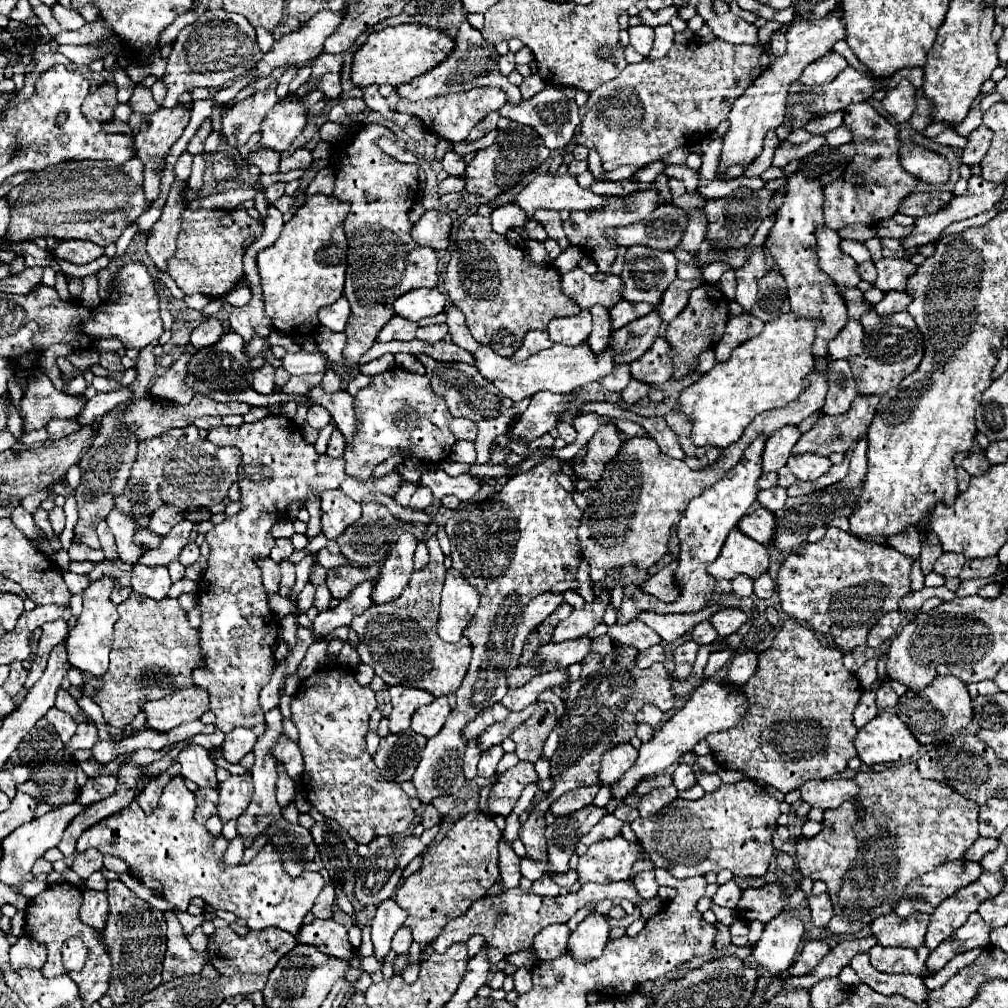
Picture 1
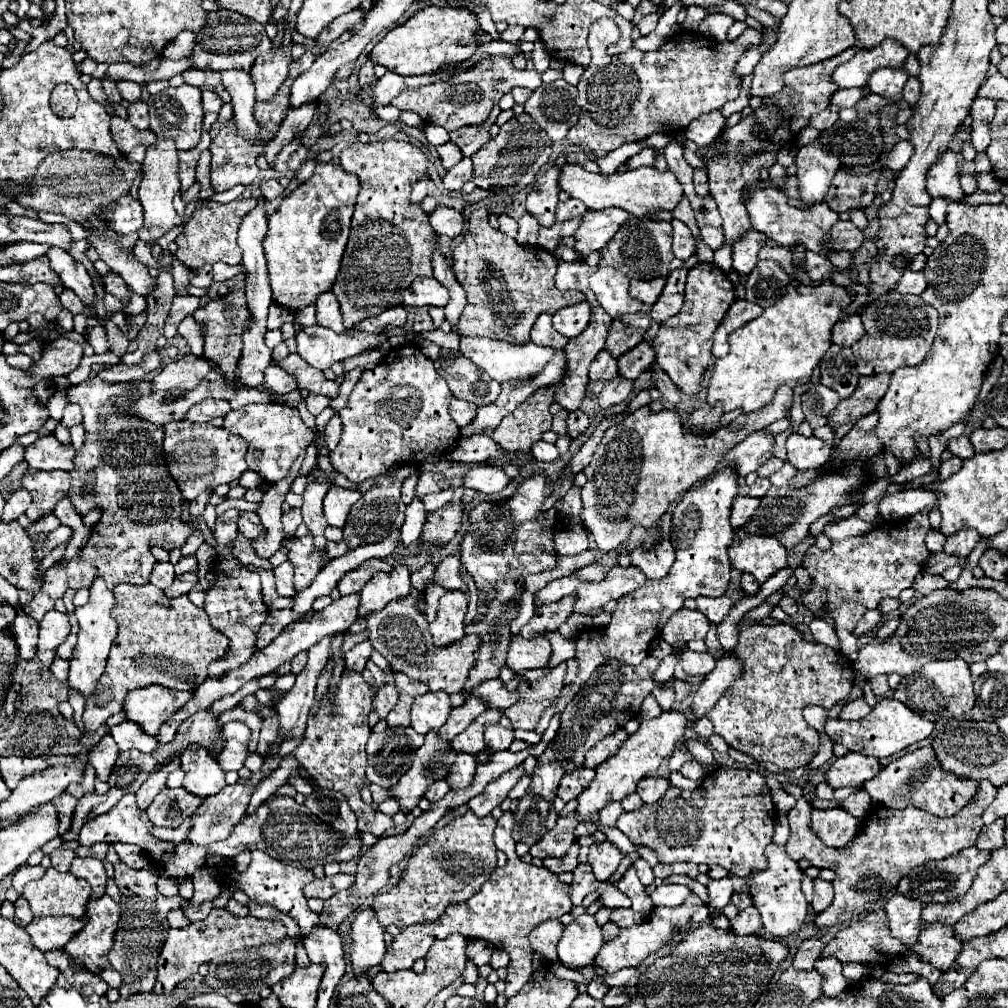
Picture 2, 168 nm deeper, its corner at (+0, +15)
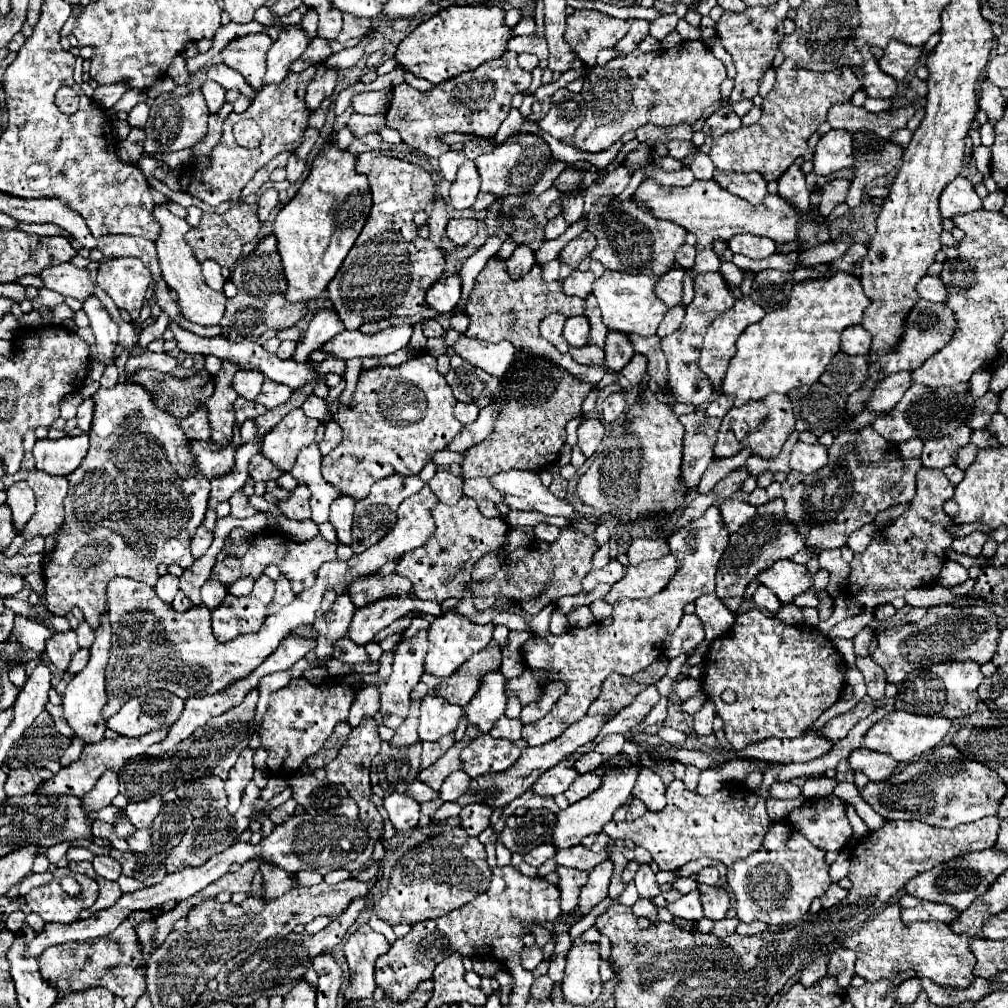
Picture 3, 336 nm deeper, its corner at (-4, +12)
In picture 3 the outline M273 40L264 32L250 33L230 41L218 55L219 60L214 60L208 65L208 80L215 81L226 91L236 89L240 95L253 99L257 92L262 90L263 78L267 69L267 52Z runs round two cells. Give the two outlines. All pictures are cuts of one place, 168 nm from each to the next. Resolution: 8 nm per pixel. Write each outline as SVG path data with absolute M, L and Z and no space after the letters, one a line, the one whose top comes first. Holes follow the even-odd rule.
M264 32L250 33L230 41L218 55L226 66L243 75L255 92L261 91L267 69L267 52L273 40Z
M214 60L208 65L208 80L215 81L226 91L236 89L240 95L253 99L256 97L257 92L251 87L250 83L246 82L243 75L234 69L226 66L220 60Z

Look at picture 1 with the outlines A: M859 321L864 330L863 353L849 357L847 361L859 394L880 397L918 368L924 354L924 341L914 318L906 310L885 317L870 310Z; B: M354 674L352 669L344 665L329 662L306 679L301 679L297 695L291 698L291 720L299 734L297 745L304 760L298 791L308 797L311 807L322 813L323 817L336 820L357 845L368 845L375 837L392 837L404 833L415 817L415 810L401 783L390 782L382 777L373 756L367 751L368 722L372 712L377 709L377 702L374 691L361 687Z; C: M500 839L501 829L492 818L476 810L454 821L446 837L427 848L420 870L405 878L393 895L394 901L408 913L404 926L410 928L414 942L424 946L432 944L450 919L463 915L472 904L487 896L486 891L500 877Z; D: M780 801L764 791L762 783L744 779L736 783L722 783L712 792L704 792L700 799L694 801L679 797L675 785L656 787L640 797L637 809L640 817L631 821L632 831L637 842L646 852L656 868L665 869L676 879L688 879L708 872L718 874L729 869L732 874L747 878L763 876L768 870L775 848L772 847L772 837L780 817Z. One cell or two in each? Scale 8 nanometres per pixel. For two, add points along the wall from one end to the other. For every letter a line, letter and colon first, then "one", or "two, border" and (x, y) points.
A: one
B: one
C: one
D: two, border (678, 795), (656, 813), (649, 816), (641, 816)

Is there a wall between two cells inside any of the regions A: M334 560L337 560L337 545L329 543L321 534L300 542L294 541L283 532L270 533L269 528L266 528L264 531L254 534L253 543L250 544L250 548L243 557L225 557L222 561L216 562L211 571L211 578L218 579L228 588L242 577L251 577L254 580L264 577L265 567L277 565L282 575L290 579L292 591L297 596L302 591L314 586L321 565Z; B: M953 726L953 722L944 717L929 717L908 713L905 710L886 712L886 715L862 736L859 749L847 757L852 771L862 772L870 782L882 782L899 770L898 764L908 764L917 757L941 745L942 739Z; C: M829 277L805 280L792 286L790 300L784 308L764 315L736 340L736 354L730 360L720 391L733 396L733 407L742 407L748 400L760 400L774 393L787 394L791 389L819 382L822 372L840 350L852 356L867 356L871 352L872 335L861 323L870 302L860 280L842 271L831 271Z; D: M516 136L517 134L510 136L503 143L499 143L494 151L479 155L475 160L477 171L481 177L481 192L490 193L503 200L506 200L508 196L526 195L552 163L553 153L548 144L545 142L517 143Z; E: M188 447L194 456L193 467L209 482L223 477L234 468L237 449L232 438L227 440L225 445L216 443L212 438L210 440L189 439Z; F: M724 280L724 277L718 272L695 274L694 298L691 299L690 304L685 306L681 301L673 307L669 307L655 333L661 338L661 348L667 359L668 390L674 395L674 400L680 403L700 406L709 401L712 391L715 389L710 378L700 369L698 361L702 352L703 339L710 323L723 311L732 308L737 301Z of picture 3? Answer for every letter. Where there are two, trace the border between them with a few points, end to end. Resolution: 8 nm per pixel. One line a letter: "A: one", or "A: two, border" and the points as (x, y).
A: one
B: two, border (859, 749), (882, 752), (898, 763)
C: two, border (860, 324), (847, 326), (839, 334), (839, 346), (841, 349)
D: one
E: one
F: two, border (685, 306), (683, 319), (677, 329), (661, 338)

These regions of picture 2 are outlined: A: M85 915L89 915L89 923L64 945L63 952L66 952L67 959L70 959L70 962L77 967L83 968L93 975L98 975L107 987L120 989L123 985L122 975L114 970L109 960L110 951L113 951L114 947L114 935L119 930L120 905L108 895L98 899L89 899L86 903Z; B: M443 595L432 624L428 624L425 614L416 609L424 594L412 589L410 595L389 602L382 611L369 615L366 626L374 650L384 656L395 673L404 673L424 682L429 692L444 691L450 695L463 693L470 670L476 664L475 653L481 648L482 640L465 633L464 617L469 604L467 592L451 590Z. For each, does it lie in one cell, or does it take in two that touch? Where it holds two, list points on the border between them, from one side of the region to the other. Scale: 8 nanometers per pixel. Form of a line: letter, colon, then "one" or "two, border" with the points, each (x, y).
A: one
B: two, border (429, 624), (428, 631), (431, 641), (438, 647), (449, 646), (467, 635)

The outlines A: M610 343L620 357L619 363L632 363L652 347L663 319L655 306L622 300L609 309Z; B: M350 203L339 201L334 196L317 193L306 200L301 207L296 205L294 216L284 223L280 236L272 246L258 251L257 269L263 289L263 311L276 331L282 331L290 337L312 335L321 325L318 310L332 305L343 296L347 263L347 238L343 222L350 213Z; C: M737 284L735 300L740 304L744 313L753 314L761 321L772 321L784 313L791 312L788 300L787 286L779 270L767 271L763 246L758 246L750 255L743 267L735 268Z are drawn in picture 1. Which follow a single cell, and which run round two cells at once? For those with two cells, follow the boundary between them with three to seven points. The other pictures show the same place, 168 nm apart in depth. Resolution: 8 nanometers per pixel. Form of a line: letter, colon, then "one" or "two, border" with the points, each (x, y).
A: two, border (655, 308), (633, 320), (611, 332)
B: one
C: two, border (767, 272), (757, 280), (756, 299), (752, 307), (753, 313)

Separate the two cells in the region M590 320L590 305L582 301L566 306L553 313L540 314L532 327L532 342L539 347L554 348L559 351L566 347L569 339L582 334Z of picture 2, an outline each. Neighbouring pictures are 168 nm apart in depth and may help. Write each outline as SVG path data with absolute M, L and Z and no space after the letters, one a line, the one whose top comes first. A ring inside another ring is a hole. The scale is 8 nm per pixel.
M585 301L566 306L552 315L554 329L566 336L567 339L574 339L582 334L588 326L589 320L590 305Z
M549 313L538 316L534 327L532 327L531 337L532 342L537 344L537 346L554 348L555 351L564 349L569 342L566 336L558 333L558 331L554 329L552 315Z

